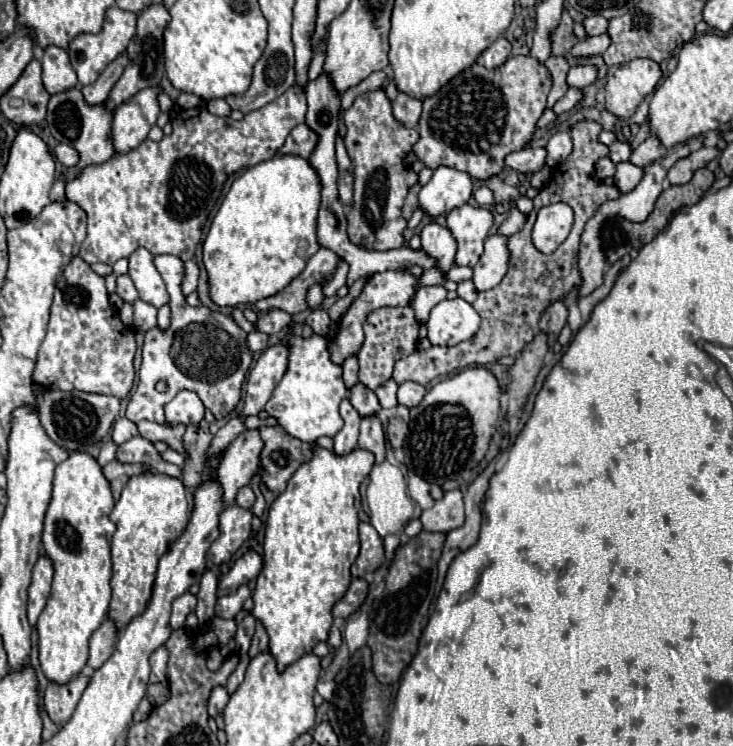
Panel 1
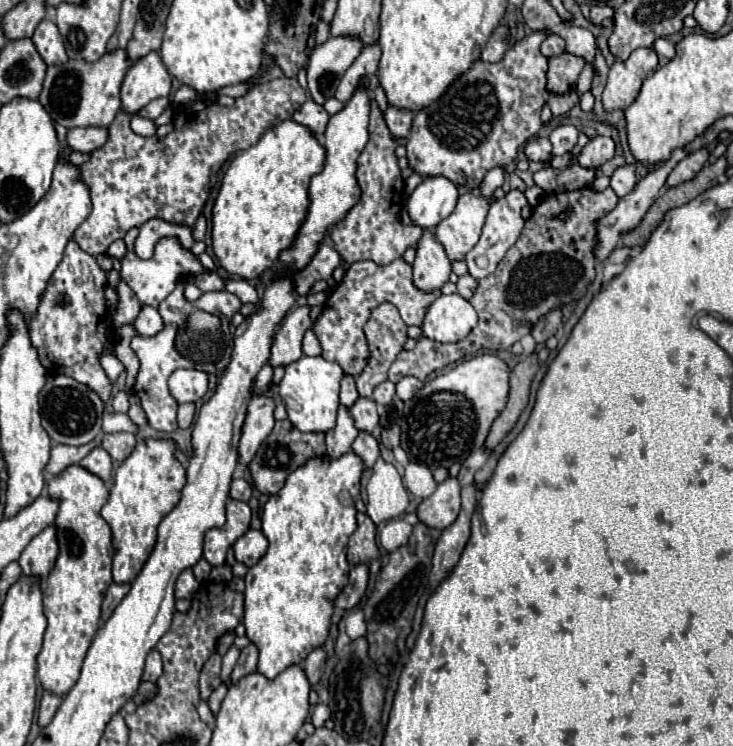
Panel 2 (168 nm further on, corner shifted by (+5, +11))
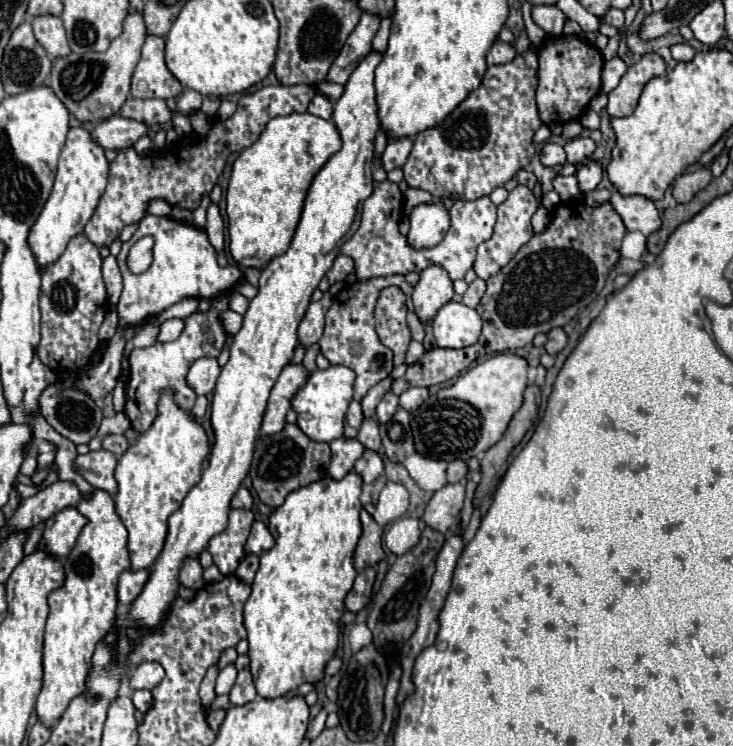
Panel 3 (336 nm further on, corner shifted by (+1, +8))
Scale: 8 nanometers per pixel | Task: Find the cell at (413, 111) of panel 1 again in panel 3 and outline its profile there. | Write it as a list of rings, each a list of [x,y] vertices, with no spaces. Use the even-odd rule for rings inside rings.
[[[402,138],[402,140],[388,140],[388,146],[382,156],[382,166],[386,172],[394,168],[402,168],[406,164],[406,158],[412,150],[412,138]]]

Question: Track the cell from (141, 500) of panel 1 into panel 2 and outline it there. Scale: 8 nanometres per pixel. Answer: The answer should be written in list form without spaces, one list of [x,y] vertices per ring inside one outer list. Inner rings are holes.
[[[144,439],[136,445],[132,455],[122,461],[114,475],[114,487],[110,499],[102,507],[102,517],[112,529],[112,575],[114,583],[130,585],[140,573],[142,565],[150,557],[156,543],[156,527],[170,513],[178,501],[186,483],[184,467],[174,459],[176,445],[166,439]]]

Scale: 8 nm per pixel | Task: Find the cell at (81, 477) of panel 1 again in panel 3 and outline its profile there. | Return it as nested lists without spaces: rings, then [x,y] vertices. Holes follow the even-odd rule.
[[[96,490],[90,500],[80,500],[76,508],[88,518],[90,524],[82,528],[76,546],[64,558],[64,586],[48,596],[50,614],[44,630],[44,686],[36,700],[38,720],[46,728],[54,728],[70,700],[86,692],[86,678],[92,670],[92,654],[106,634],[116,632],[118,576],[130,568],[126,548],[128,532],[116,514],[112,496]]]

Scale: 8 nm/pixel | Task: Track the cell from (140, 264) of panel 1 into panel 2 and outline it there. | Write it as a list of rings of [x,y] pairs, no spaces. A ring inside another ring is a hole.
[[[130,229],[130,233],[126,233],[124,241],[126,241],[126,247],[128,247],[128,253],[126,257],[122,259],[122,279],[134,289],[134,293],[138,295],[138,299],[146,305],[152,305],[156,307],[160,301],[164,301],[176,287],[178,279],[188,275],[188,273],[202,273],[204,267],[200,265],[198,257],[194,257],[190,251],[184,251],[176,239],[162,239],[158,245],[156,245],[156,251],[154,251],[154,257],[144,261],[140,259],[136,253],[134,253],[134,241],[138,237],[138,229]]]

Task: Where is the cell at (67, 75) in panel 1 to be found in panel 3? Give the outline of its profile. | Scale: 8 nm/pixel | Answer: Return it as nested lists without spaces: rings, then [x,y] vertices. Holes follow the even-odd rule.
[[[44,14],[44,16],[34,16],[32,18],[32,28],[36,40],[44,46],[44,50],[52,56],[68,56],[70,46],[66,40],[66,30],[62,24],[60,16]]]

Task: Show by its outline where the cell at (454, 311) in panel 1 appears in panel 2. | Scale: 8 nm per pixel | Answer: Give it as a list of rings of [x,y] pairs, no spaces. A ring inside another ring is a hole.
[[[458,293],[440,295],[428,309],[422,331],[424,337],[440,343],[464,339],[476,325],[476,309]]]

